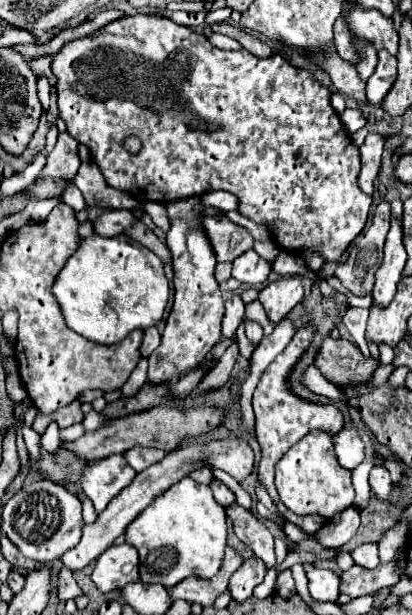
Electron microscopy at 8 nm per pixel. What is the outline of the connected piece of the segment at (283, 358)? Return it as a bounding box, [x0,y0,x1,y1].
[252,324,344,534]

